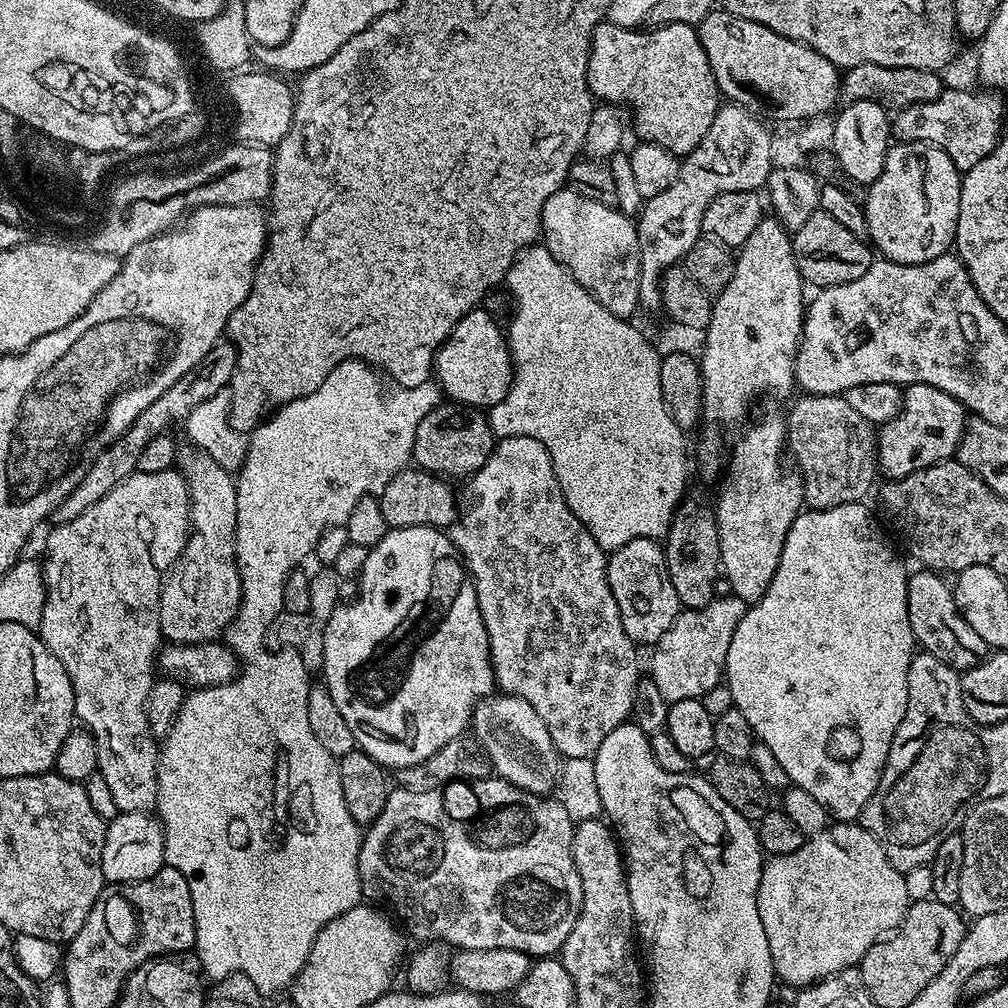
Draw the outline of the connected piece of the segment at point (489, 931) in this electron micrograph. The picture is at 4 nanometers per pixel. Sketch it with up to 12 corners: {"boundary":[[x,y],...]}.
{"boundary":[[495,775],[396,786],[360,895],[417,941],[559,953],[574,821]]}

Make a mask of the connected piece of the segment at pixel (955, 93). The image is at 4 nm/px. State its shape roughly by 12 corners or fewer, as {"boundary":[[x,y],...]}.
{"boundary":[[949,87],[901,108],[901,141],[938,146],[960,173],[1000,142],[1005,101]]}

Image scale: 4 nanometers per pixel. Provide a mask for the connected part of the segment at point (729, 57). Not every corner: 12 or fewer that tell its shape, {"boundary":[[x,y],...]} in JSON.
{"boundary":[[713,10],[695,25],[725,101],[805,122],[842,72],[818,50]]}

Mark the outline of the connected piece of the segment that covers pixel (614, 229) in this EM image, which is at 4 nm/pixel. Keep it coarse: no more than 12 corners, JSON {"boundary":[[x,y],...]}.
{"boundary":[[562,187],[545,248],[610,314],[640,308],[633,217]]}

